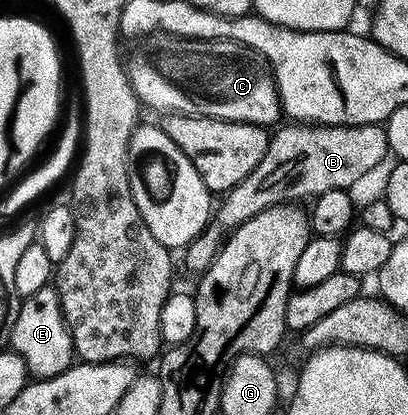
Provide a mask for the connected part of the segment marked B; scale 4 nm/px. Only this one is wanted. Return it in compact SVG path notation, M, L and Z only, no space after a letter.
M291 121L286 125L288 127L280 126L280 131L271 135L265 157L261 157L261 165L222 196L223 204L217 207L217 223L219 219L221 226L234 229L257 217L257 213L266 207L303 201L299 199L311 201L329 189L354 188L354 183L361 182L389 155L387 128L377 123L356 127L320 127Z

